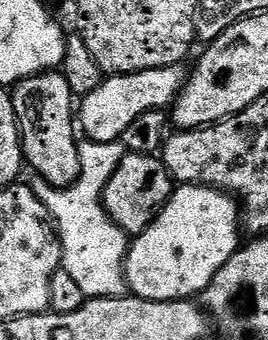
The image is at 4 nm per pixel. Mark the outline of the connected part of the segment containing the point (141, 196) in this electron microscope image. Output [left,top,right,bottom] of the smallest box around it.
[104,151,174,237]

